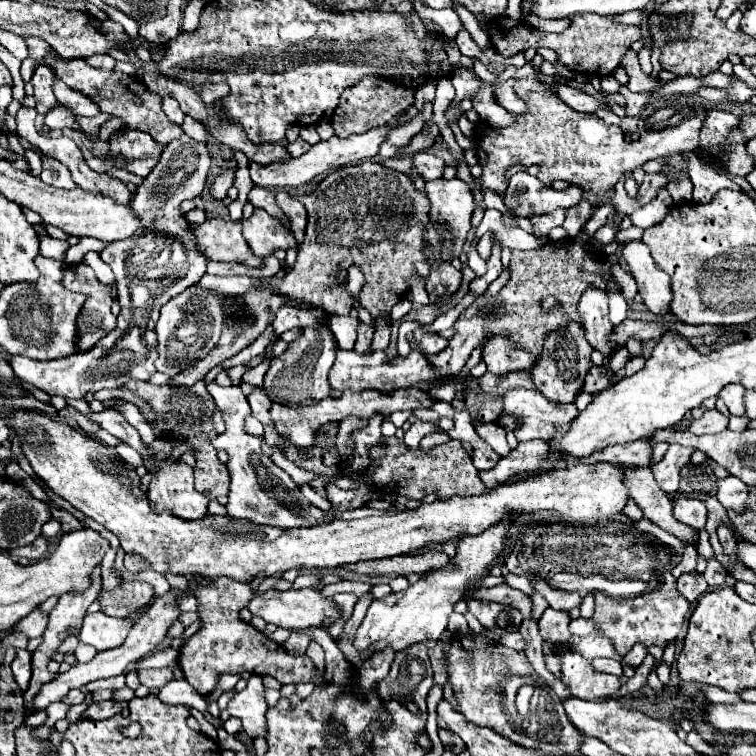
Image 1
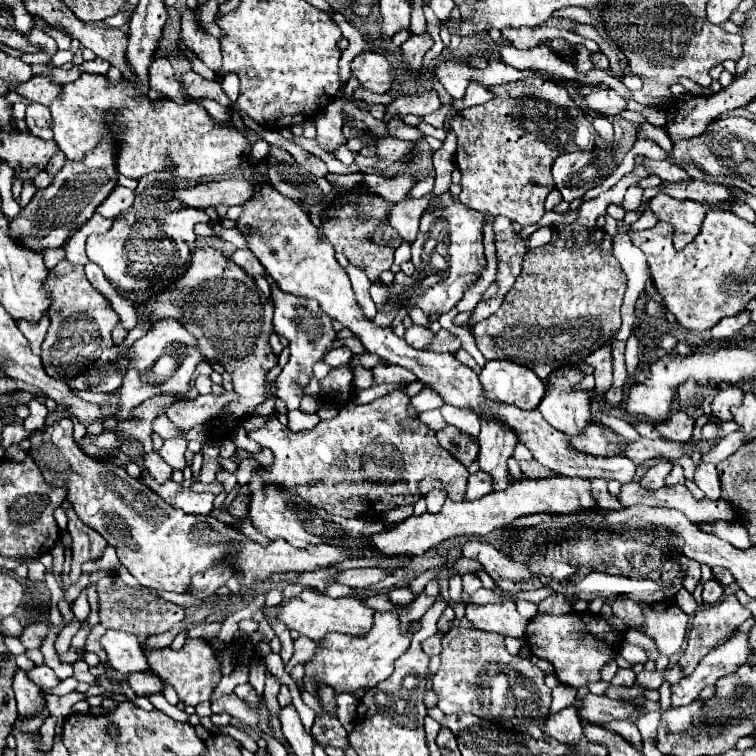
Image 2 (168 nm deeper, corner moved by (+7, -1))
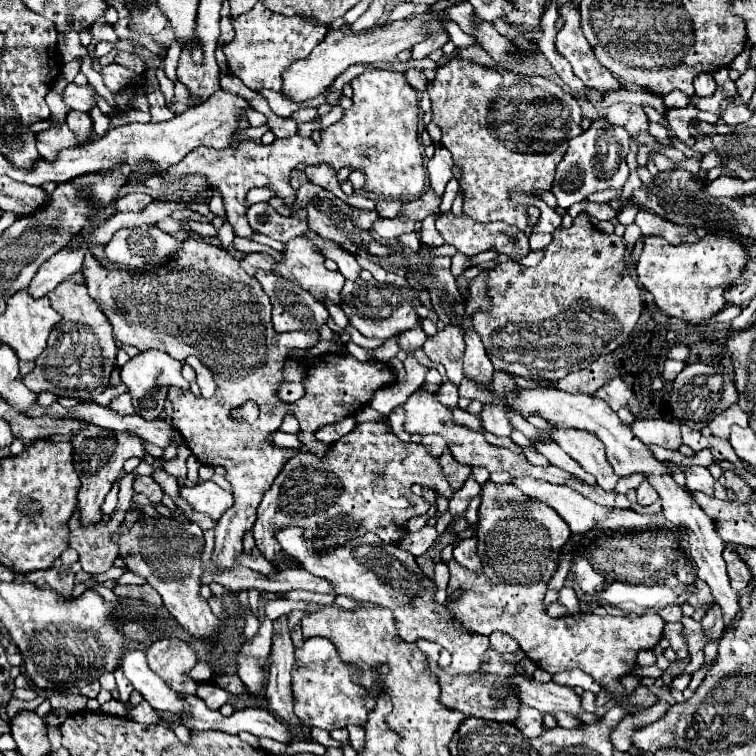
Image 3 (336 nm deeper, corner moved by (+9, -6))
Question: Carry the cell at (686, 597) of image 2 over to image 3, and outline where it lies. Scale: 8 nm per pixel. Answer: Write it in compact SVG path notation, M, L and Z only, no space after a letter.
M670 605L670 607L666 607L666 609L660 611L660 617L666 623L678 623L682 619L682 609L678 605Z

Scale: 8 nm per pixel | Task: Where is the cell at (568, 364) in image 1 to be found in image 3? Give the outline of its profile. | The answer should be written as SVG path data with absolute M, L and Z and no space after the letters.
M556 429L554 441L588 473L592 473L604 491L614 491L620 477L612 471L604 445L592 433L578 429Z

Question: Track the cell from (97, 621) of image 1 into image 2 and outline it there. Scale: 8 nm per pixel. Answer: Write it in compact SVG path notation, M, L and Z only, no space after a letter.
M106 630L100 644L108 656L108 664L120 672L146 672L150 670L142 654L142 640L130 632Z

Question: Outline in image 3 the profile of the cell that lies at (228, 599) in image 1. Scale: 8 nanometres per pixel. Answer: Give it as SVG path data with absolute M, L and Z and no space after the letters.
M164 637L148 649L146 657L148 657L150 669L160 679L164 679L164 683L170 689L174 689L178 693L186 693L186 695L196 693L198 685L186 677L186 673L198 661L192 645L188 645L176 637Z

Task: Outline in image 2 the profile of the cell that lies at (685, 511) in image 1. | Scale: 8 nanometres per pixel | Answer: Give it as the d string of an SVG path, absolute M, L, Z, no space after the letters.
M702 522L698 524L700 530L704 532L714 532L722 540L730 542L736 548L750 548L752 542L748 540L748 532L740 524L728 524L728 522Z

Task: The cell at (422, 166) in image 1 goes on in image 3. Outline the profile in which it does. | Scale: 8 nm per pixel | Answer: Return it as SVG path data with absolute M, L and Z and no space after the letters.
M256 203L246 209L248 223L254 233L268 235L276 241L286 243L290 237L298 235L312 235L312 231L306 225L306 219L298 219L294 215L282 217L278 215L268 203Z

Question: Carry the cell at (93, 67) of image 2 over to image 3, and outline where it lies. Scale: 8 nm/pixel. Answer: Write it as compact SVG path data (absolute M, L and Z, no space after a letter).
M108 65L108 67L102 67L102 77L104 77L104 83L106 87L116 93L120 91L120 87L128 87L128 79L132 79L134 71L122 67L122 65Z

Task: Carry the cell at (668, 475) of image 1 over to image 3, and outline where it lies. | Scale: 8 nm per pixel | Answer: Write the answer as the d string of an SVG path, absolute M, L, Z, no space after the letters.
M642 481L642 483L638 485L636 495L638 495L638 503L640 503L642 507L648 507L648 505L652 505L652 503L656 503L656 501L658 501L656 489L654 489L648 481Z

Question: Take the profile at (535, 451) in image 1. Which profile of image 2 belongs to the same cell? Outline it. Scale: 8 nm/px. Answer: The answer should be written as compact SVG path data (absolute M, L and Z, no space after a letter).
M484 470L470 474L468 486L466 486L466 500L476 500L476 498L492 492L492 486L494 486L494 482L490 482L490 476Z

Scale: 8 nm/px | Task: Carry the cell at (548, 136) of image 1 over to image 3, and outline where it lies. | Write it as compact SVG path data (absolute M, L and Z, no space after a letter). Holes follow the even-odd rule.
M460 57L450 59L446 65L436 69L436 77L426 81L426 85L432 99L432 121L442 129L442 145L452 153L454 163L462 169L460 187L464 189L464 213L474 221L506 221L524 231L528 225L526 207L512 205L510 189L518 187L532 195L534 189L552 187L556 167L560 159L564 159L568 141L582 133L582 109L578 101L544 77L524 77L504 67L482 67ZM534 97L554 97L554 101L538 101Z

